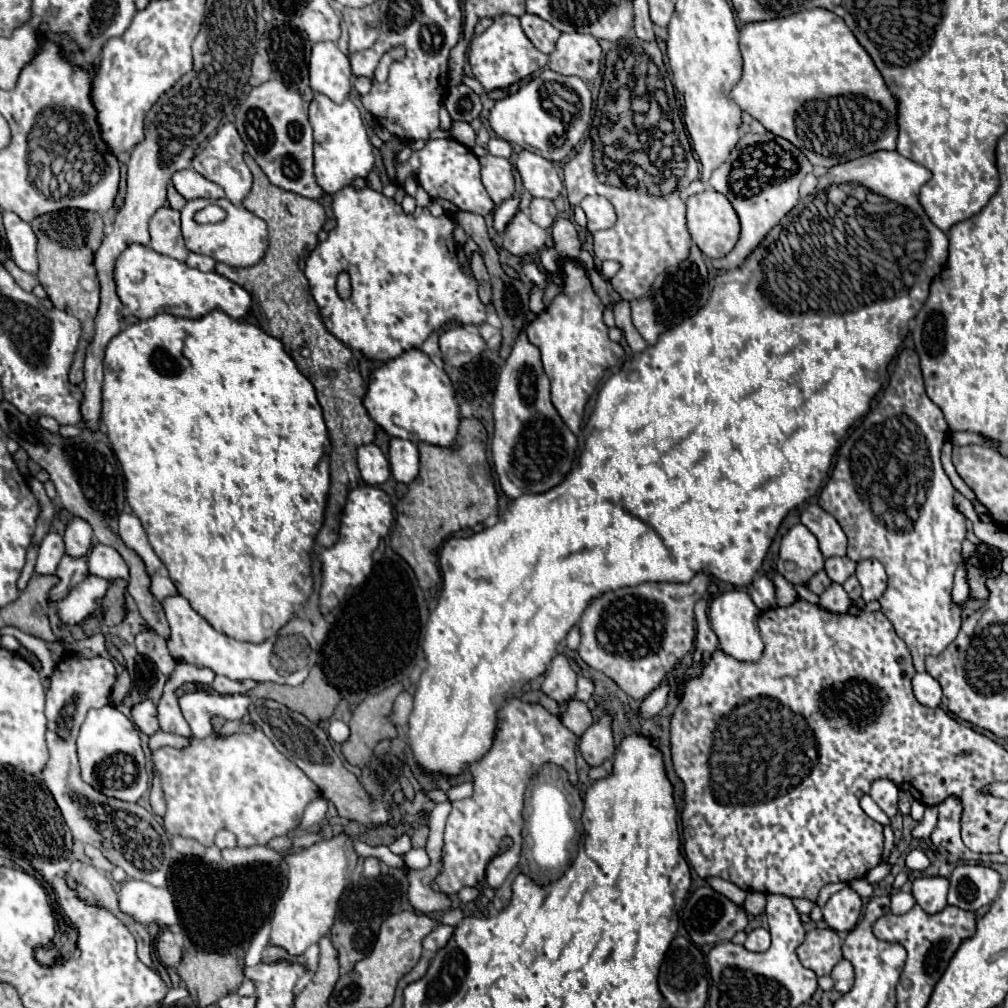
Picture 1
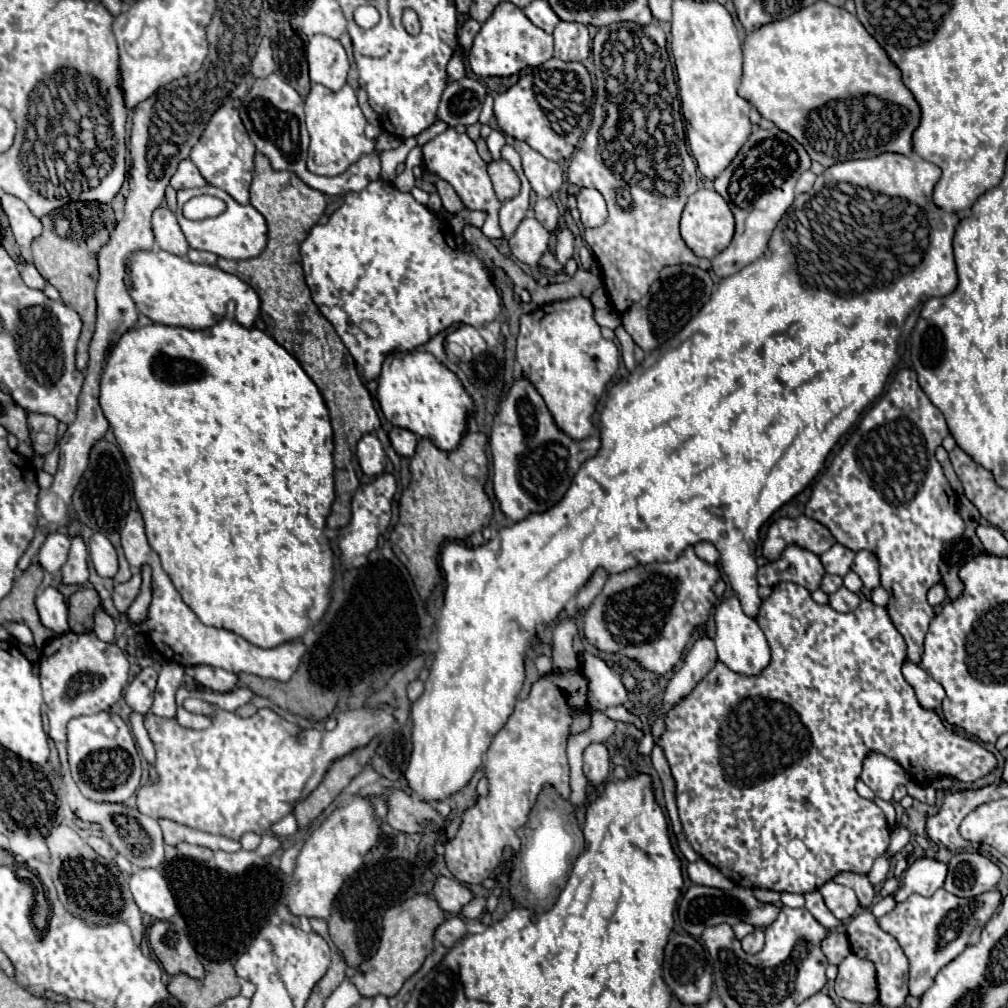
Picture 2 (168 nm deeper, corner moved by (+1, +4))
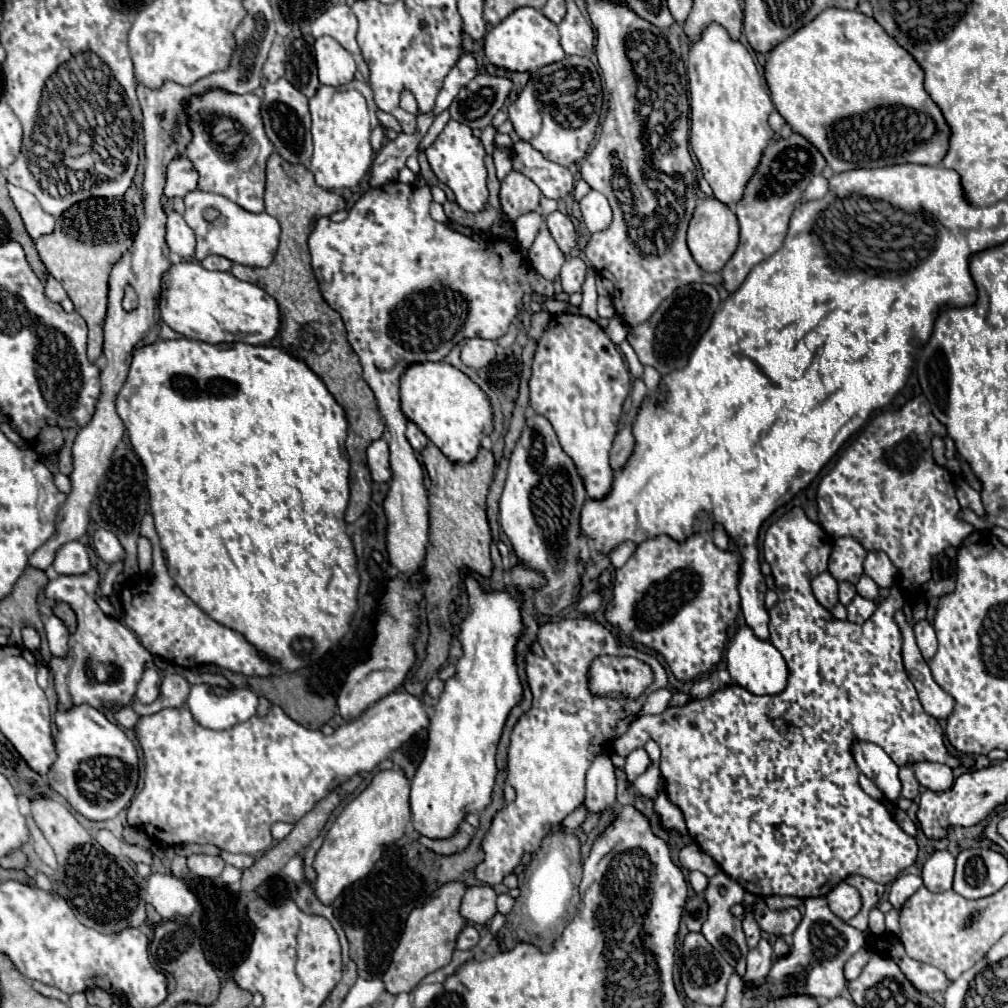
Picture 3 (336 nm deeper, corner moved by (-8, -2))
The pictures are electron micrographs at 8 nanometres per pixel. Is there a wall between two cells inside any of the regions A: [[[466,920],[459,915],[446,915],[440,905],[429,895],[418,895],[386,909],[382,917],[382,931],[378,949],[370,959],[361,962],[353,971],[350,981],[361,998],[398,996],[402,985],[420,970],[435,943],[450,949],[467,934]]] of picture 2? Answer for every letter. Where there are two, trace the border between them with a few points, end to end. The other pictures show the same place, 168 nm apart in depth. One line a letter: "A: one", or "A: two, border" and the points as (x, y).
A: two, border (447, 916), (433, 930), (432, 937), (435, 942)

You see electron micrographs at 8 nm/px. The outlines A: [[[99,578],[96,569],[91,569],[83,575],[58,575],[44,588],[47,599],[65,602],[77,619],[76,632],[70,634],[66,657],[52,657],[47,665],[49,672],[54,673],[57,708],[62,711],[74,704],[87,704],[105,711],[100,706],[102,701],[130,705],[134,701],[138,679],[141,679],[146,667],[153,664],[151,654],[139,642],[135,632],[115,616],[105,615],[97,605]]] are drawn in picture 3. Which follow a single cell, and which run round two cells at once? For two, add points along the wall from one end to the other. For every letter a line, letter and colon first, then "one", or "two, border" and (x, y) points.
A: one

